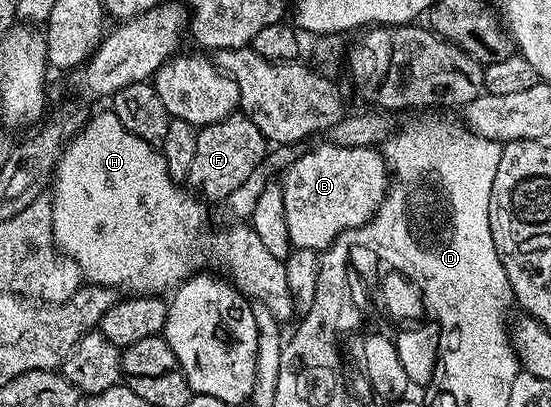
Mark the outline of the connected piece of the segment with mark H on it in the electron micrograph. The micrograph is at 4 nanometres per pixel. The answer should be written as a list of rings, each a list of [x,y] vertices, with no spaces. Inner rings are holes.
[[[112,111],[106,113],[98,113],[89,118],[86,124],[78,130],[77,135],[66,142],[66,148],[62,150],[62,154],[58,159],[58,163],[54,168],[52,176],[52,193],[54,189],[54,197],[49,198],[52,207],[52,227],[54,228],[54,244],[65,256],[74,262],[74,266],[78,268],[79,274],[89,284],[105,285],[113,287],[115,290],[125,291],[130,295],[162,295],[167,291],[173,291],[182,284],[183,281],[194,276],[195,273],[205,270],[206,266],[206,209],[207,206],[193,192],[187,191],[177,181],[173,181],[168,175],[168,169],[164,163],[161,152],[155,146],[149,145],[144,141],[132,135],[132,131],[128,131],[124,127],[124,123],[120,123],[120,119],[116,119],[116,115]]]

